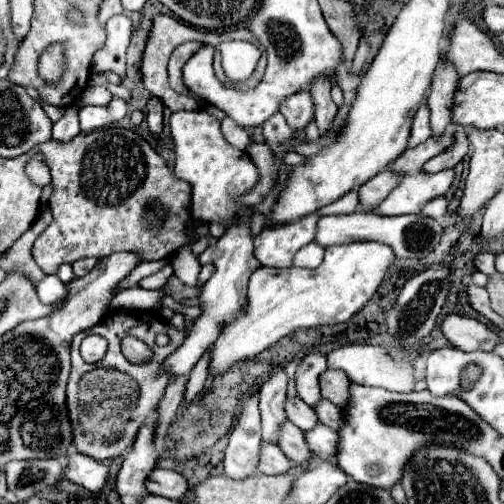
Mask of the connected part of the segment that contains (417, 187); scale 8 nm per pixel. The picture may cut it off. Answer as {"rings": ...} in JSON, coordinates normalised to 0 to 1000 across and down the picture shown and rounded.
{"rings":[[[879,337],[865,345],[833,339],[825,347],[808,347],[796,357],[796,369],[784,373],[764,401],[748,409],[748,425],[756,429],[784,429],[784,425],[812,425],[835,421],[851,397],[879,389],[903,353],[903,337]]]}

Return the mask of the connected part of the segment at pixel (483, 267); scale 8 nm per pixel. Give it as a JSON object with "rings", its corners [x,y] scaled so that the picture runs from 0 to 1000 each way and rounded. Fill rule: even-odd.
{"rings":[[[954,500],[946,512],[942,512],[942,528],[954,536],[954,540],[962,540],[966,548],[974,548],[984,534],[978,528],[978,516],[982,516],[982,504],[978,500]]]}

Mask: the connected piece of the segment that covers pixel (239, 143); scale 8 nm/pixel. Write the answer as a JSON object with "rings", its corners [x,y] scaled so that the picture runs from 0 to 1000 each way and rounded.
{"rings":[[[446,234],[446,238],[438,242],[438,262],[442,262],[446,278],[450,278],[458,290],[474,294],[474,298],[486,298],[486,294],[498,286],[498,274],[494,274],[490,258],[478,254],[474,246],[466,246],[466,238],[458,238],[458,234]]]}

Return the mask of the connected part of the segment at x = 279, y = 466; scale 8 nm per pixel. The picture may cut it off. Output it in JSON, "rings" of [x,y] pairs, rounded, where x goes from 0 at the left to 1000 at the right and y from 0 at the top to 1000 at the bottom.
{"rings":[[[542,881],[518,885],[514,933],[522,940],[565,940],[577,929],[581,929],[581,917],[562,901],[562,893],[554,893],[554,885],[542,885]]]}

